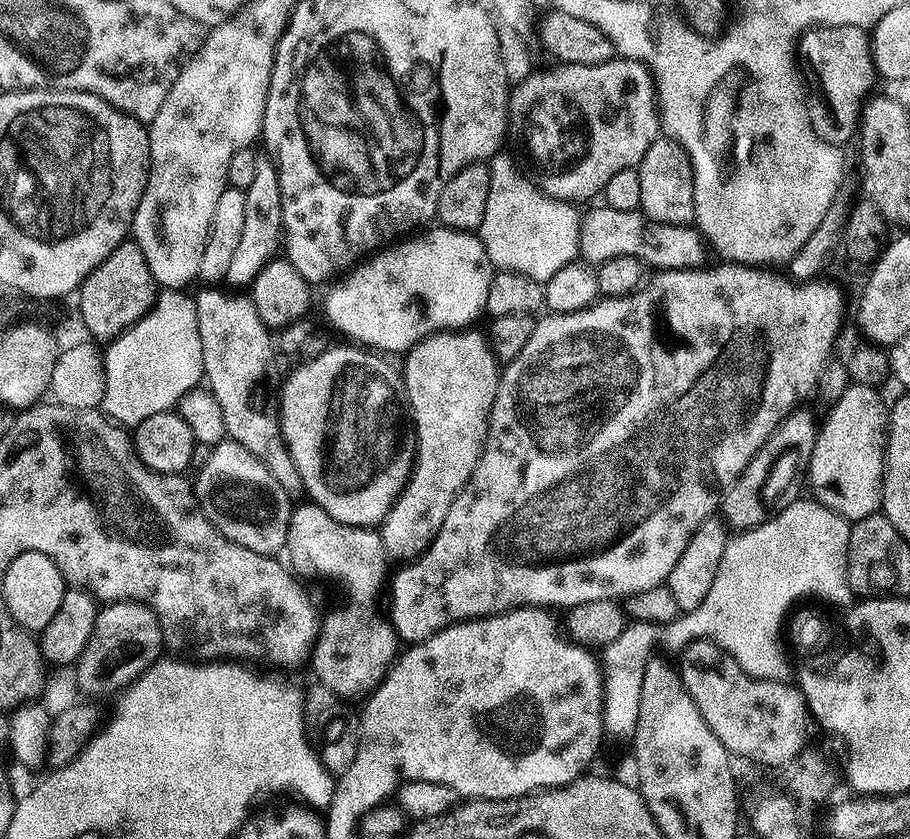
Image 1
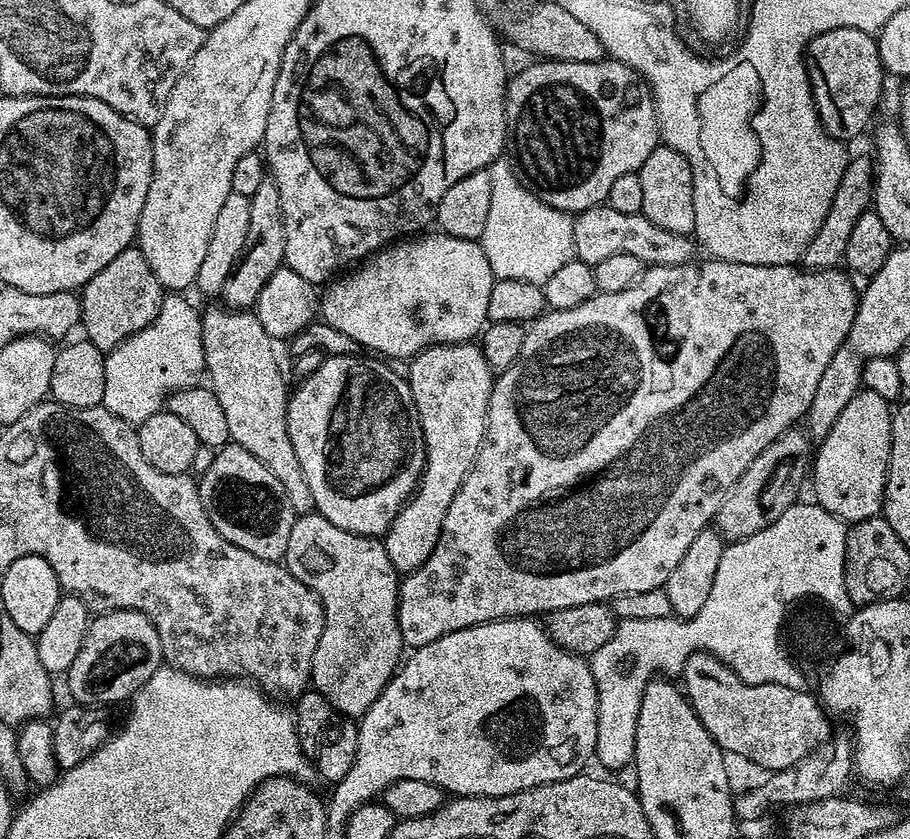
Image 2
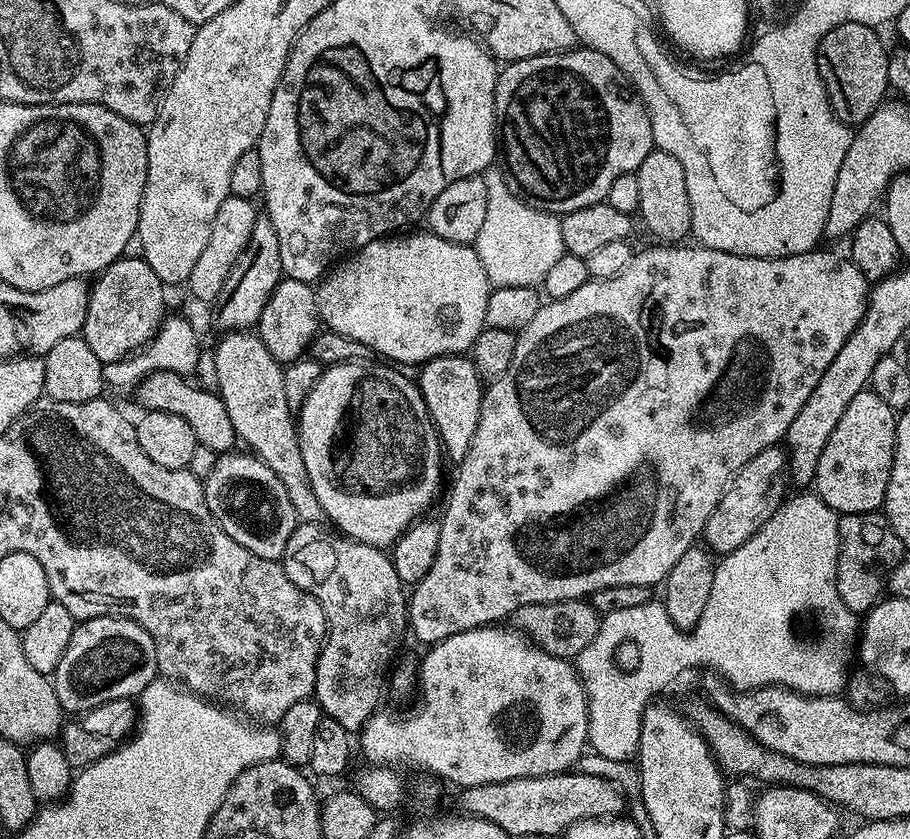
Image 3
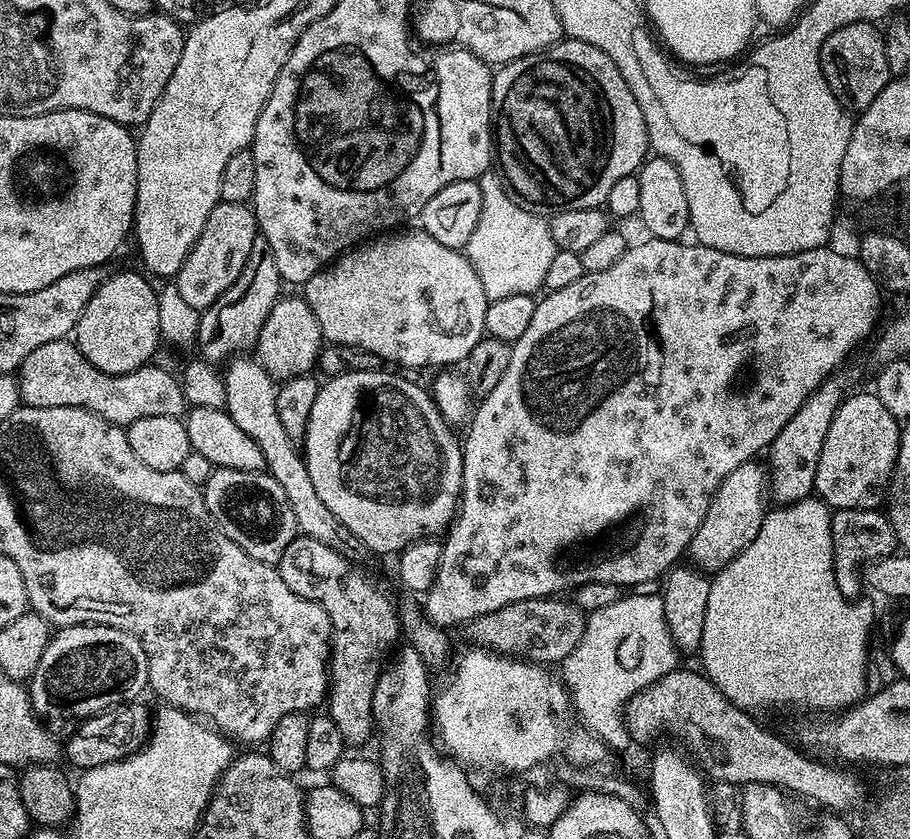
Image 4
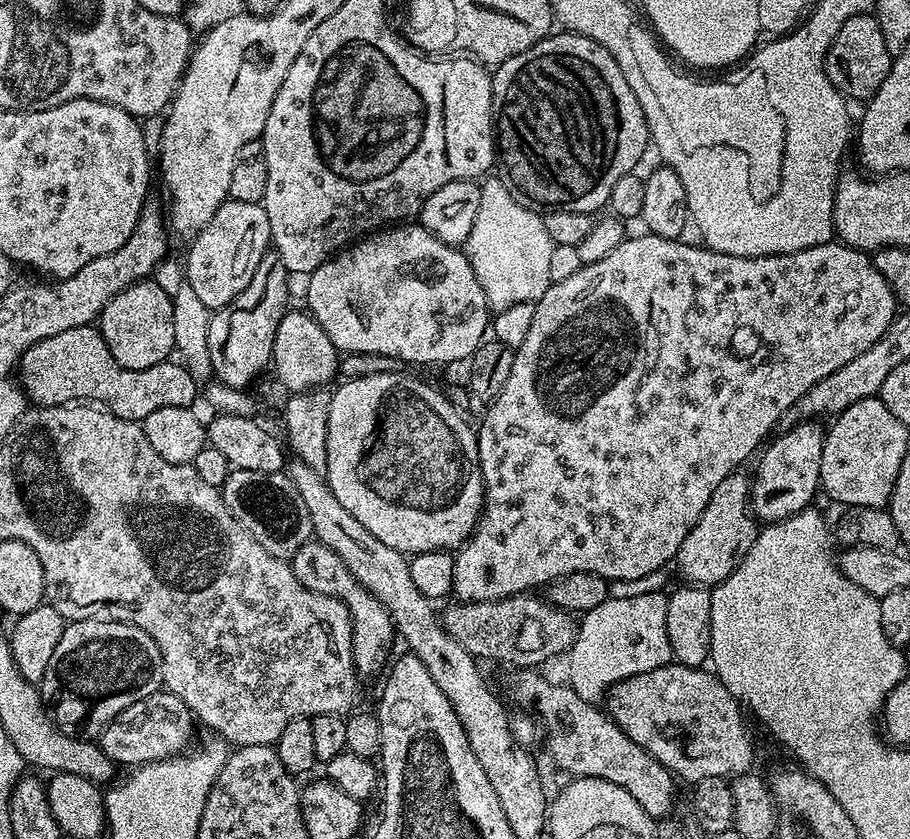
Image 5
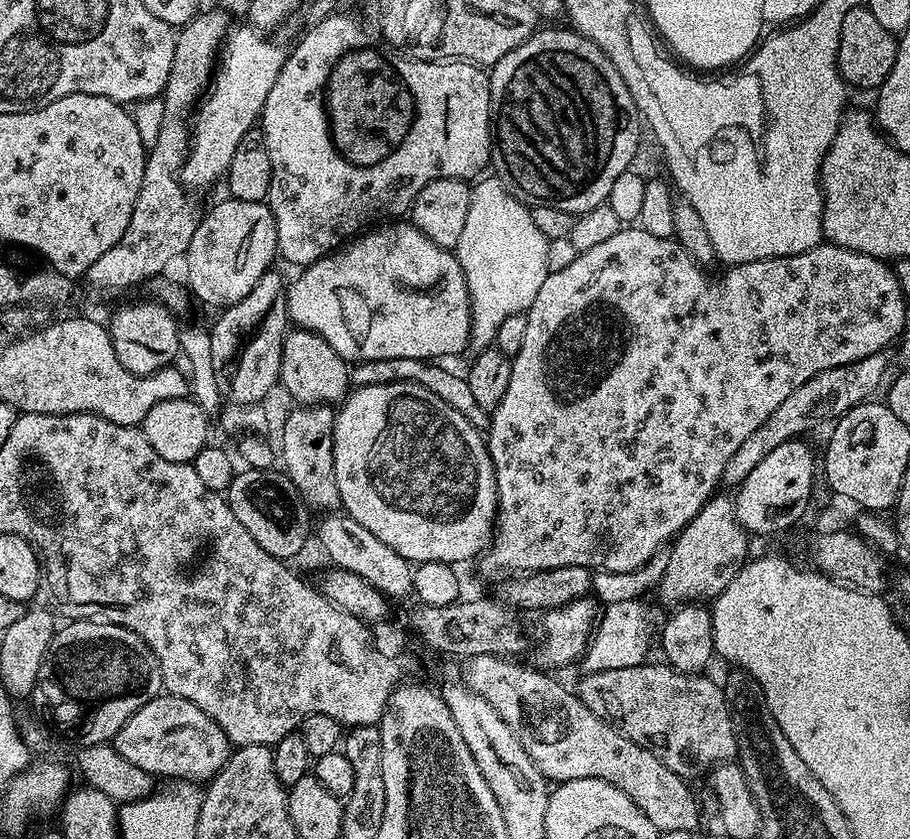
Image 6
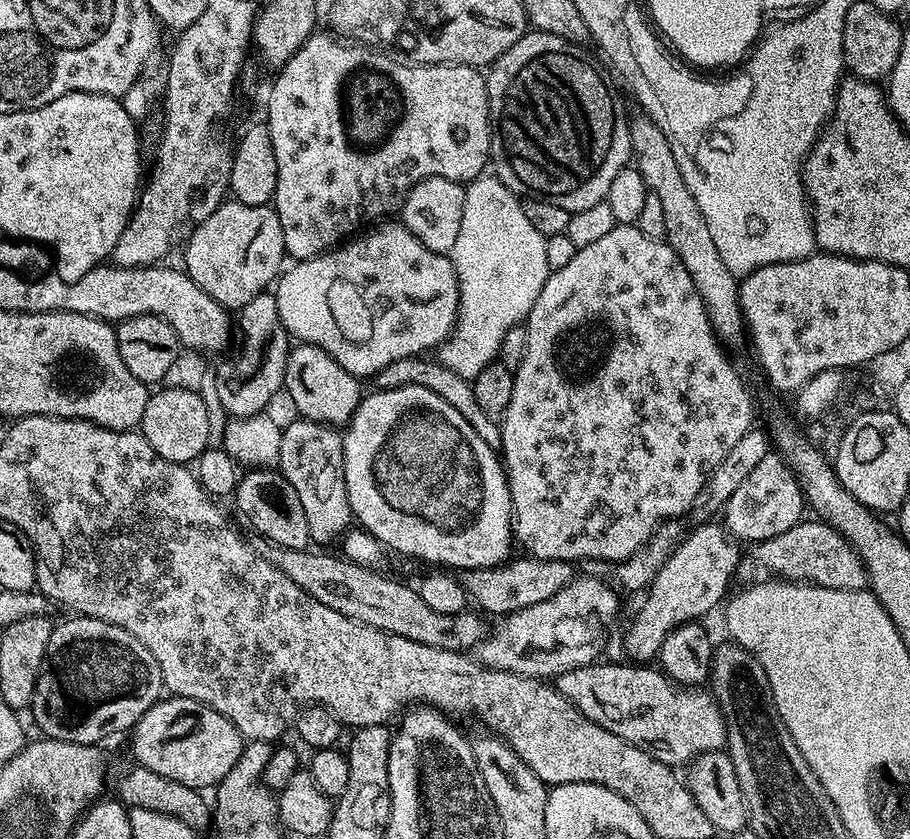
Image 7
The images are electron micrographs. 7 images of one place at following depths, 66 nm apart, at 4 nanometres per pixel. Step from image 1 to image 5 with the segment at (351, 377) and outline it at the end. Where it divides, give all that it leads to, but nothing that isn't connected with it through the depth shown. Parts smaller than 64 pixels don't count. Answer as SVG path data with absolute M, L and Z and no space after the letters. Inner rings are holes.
M401 370L345 379L341 388L332 392L322 468L334 498L378 542L386 542L386 546L405 554L455 550L472 535L484 507L476 432L459 416L447 395L439 396L430 385L406 373Z

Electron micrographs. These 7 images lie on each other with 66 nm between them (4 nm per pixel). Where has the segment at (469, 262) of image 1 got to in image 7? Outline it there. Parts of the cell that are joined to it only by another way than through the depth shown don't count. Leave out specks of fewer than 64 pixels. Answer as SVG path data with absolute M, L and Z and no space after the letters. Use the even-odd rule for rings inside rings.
M392 222L381 223L379 225L381 228L377 232L365 231L360 234L365 234L365 236L357 235L355 238L323 252L321 256L293 263L291 265L293 268L290 269L291 267L289 267L274 284L278 314L280 315L280 321L284 323L284 328L288 331L289 337L295 338L301 344L313 344L322 350L326 350L326 354L330 354L330 358L334 358L334 362L338 362L338 366L342 366L342 370L346 370L357 378L375 377L378 372L384 367L390 366L392 362L398 362L399 359L404 359L407 356L419 357L421 354L427 353L424 352L427 348L439 349L440 345L451 336L452 328L456 325L456 311L460 305L460 291L456 285L456 275L454 274L451 259L445 253L435 252L426 246L422 246L422 242L418 242L418 238L414 238L414 234L410 234L410 230L406 230L406 226L402 222L388 223Z

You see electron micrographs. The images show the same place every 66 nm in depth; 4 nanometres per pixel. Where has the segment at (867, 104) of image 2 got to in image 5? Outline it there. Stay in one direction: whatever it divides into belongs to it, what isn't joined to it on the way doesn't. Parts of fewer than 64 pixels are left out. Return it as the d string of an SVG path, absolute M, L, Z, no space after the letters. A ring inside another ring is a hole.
M865 14L846 18L846 22L842 22L842 30L838 30L830 50L824 56L824 69L832 85L849 101L867 102L878 86L886 82L886 74L890 74L893 59L886 50L882 26L878 26L875 15Z

